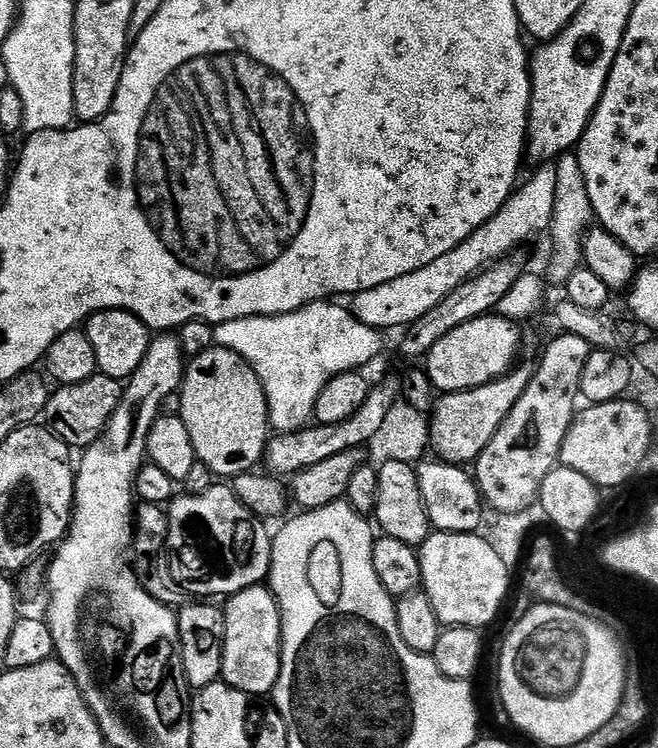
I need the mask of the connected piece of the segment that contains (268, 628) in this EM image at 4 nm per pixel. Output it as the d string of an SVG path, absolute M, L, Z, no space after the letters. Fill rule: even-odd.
M271 587L247 588L227 597L223 605L224 657L220 671L223 683L242 690L249 698L267 697L274 690L282 670L284 617Z

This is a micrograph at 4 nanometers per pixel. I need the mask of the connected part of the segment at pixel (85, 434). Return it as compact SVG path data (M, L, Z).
M97 374L86 378L86 382L57 387L49 395L48 404L44 407L43 419L50 431L58 439L63 440L69 449L83 450L100 439L100 435L108 429L110 418L114 410L118 410L122 397L124 397L124 388L121 381Z

